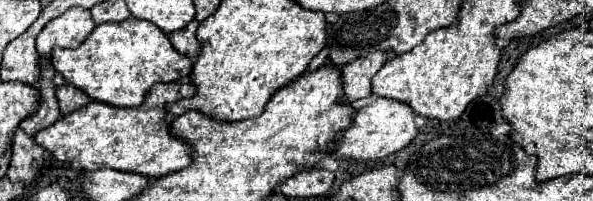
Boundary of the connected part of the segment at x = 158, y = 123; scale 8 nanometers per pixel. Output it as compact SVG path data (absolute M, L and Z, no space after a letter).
M170 82L154 84L146 100L134 108L116 108L102 102L88 102L86 106L58 118L52 126L42 128L34 134L34 142L48 150L60 162L78 162L82 170L114 168L120 172L134 172L148 178L158 178L190 164L190 148L180 144L178 138L170 134L166 124L166 102L176 102L180 98L194 96L194 86L190 82Z

